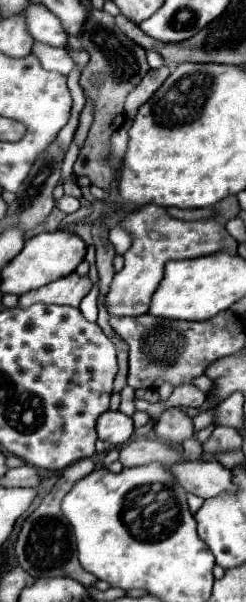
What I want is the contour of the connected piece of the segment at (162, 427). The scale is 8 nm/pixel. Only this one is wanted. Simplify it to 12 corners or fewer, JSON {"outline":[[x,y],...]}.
{"outline":[[179,407],[159,417],[155,431],[179,445],[193,435],[193,417]]}

